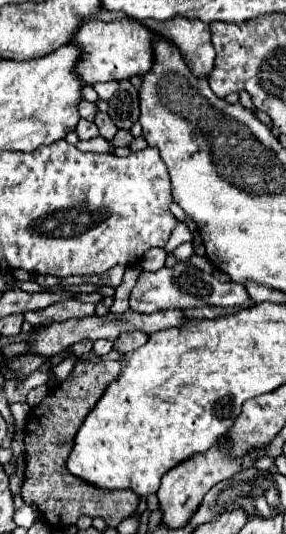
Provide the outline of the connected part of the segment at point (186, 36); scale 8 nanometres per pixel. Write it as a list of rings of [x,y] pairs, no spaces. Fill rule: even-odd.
[[[176,16],[176,20],[159,22],[152,19],[139,20],[146,28],[152,26],[152,30],[164,32],[170,40],[178,44],[178,48],[184,52],[192,72],[196,76],[208,76],[214,64],[214,48],[210,42],[210,28],[208,24],[200,20],[188,20],[184,16]]]

